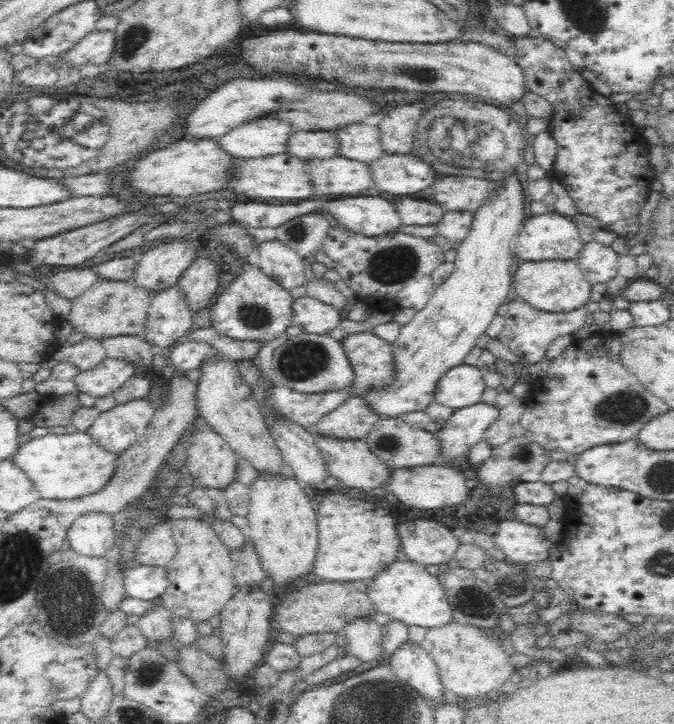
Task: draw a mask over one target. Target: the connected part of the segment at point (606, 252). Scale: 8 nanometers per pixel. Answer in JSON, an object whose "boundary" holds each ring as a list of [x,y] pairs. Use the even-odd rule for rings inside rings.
{"boundary":[[[593,239],[583,244],[576,260],[586,280],[593,286],[607,283],[611,278],[617,276],[619,255],[611,247],[604,246]]]}

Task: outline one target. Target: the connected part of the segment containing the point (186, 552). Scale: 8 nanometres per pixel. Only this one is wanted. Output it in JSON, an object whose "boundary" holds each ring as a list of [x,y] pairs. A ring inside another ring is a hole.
{"boundary":[[[168,518],[167,524],[172,530],[178,550],[172,562],[165,567],[169,587],[158,600],[173,616],[194,619],[196,622],[217,616],[236,590],[229,549],[212,527],[200,519]]]}

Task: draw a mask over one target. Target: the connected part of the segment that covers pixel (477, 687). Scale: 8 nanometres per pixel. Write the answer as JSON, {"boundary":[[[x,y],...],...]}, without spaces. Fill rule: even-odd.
{"boundary":[[[452,620],[447,625],[429,628],[421,646],[436,663],[441,683],[446,686],[445,691],[450,690],[474,702],[484,700],[490,690],[498,690],[516,671],[496,634],[474,625]]]}

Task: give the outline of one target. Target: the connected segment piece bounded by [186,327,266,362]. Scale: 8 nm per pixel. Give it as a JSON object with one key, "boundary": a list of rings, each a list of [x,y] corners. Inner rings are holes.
{"boundary":[[[214,327],[196,329],[193,333],[188,333],[186,339],[205,342],[213,346],[222,359],[232,362],[252,359],[266,344],[259,340],[232,340],[220,334]]]}

